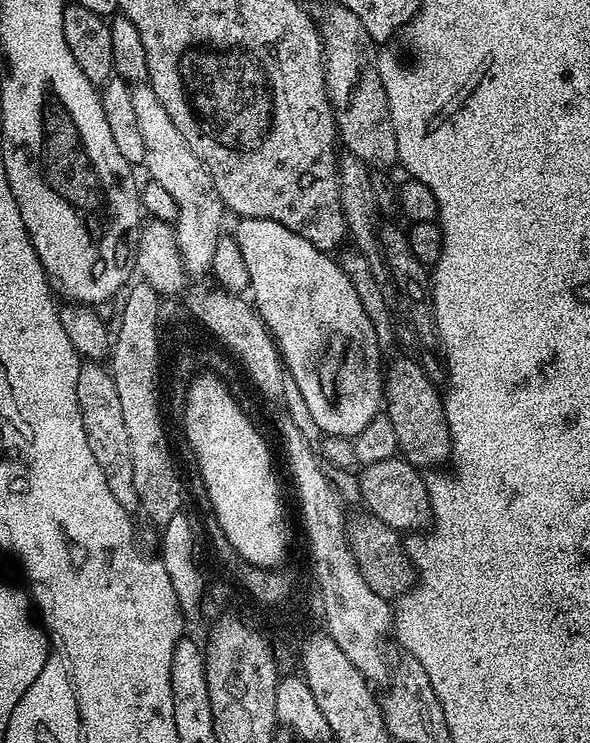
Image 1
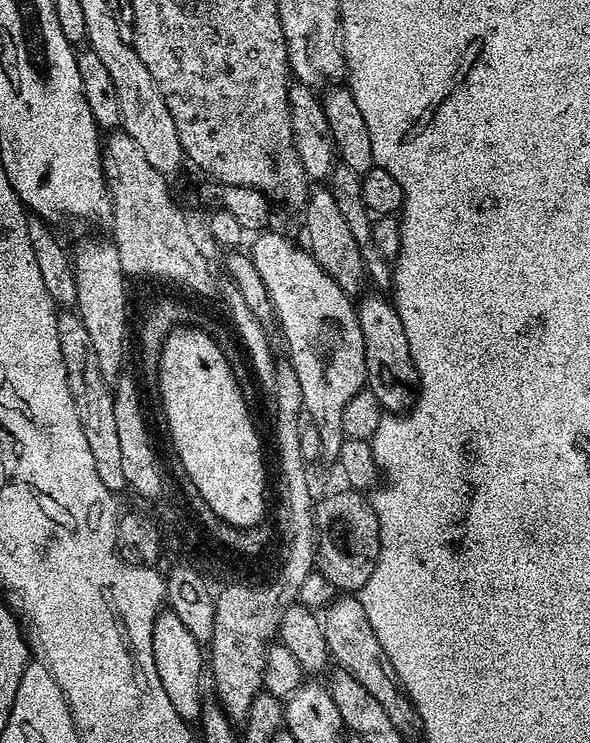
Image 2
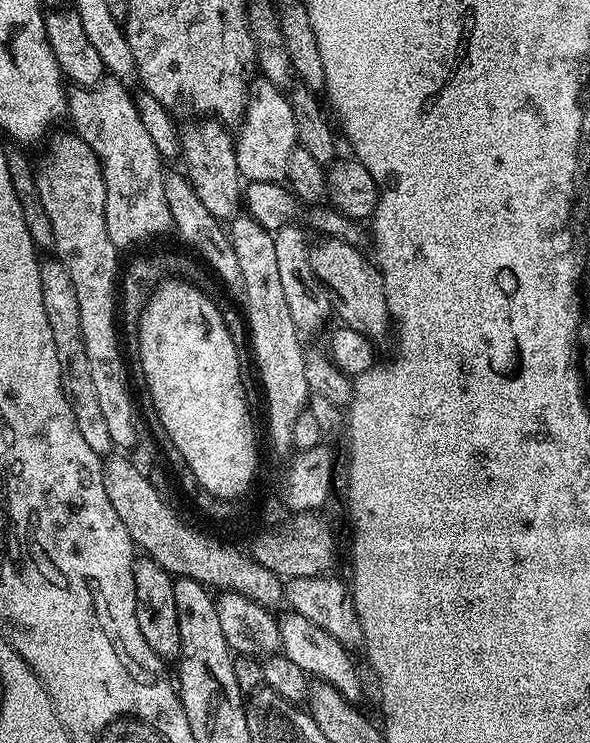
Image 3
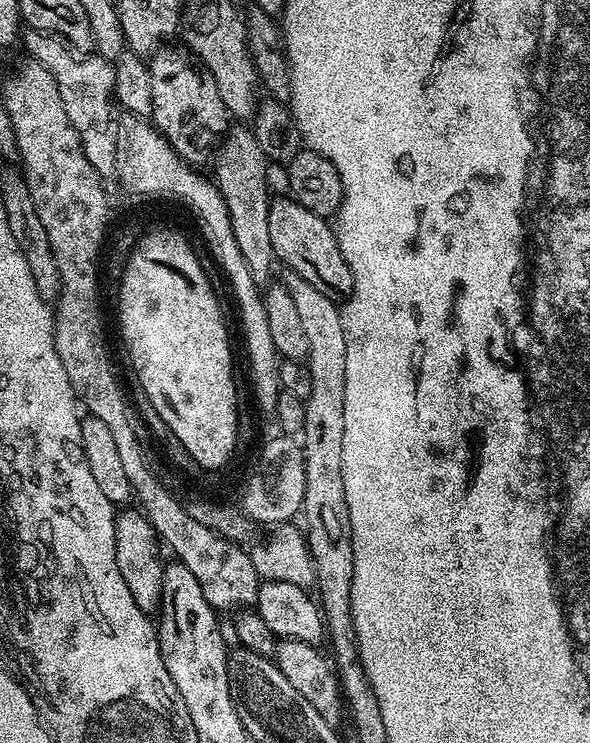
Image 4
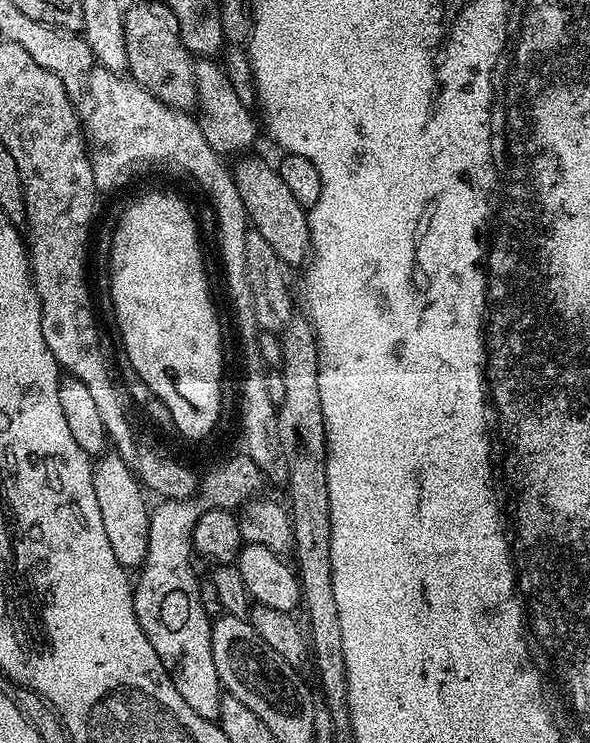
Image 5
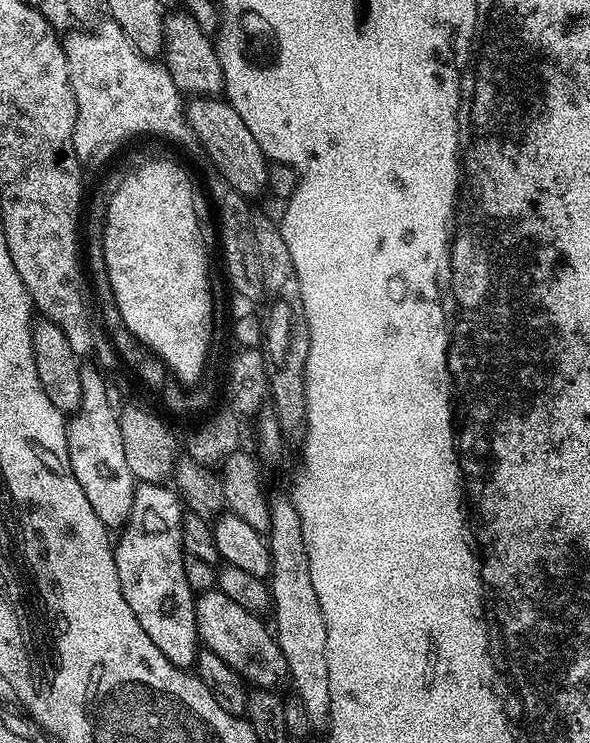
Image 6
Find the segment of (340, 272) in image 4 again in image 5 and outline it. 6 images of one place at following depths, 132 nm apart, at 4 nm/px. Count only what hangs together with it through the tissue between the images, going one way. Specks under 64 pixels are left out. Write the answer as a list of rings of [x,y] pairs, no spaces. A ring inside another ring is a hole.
[[[252,155],[237,159],[240,161],[234,164],[238,194],[242,194],[242,202],[246,206],[251,227],[270,242],[270,246],[285,265],[303,265],[309,259],[312,244],[308,229],[308,212],[296,201],[294,194],[290,194],[290,189],[286,182],[282,182],[279,171],[273,165],[271,168],[266,161]]]

